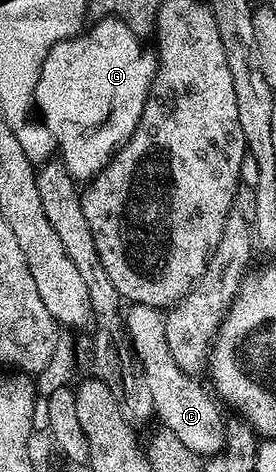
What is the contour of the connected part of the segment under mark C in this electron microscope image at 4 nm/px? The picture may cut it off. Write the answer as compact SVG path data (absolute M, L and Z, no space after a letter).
M129 304L123 312L123 323L129 344L141 363L141 369L145 371L153 410L156 419L161 419L160 427L171 430L171 434L177 435L179 442L183 442L183 446L197 456L216 456L225 446L226 417L221 416L217 409L218 401L211 395L210 389L206 385L205 389L200 379L188 376L179 370L179 366L175 366L175 358L171 358L171 350L167 347L165 312L146 304Z

